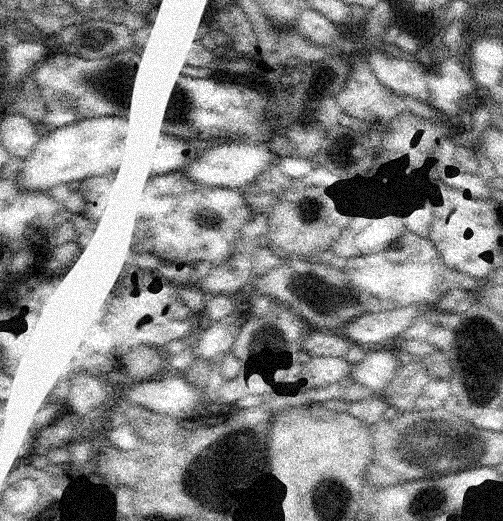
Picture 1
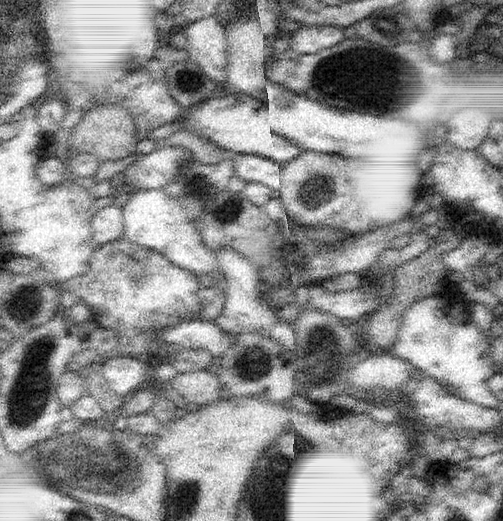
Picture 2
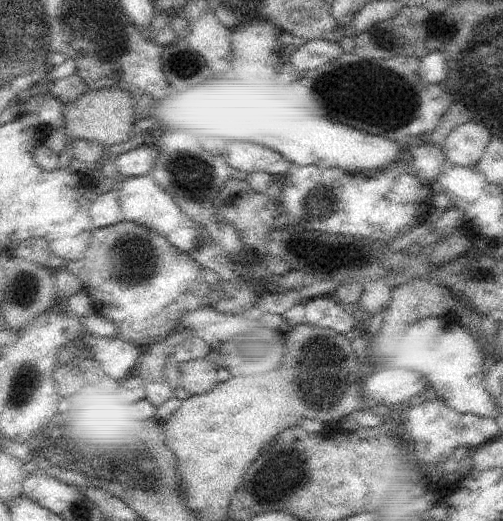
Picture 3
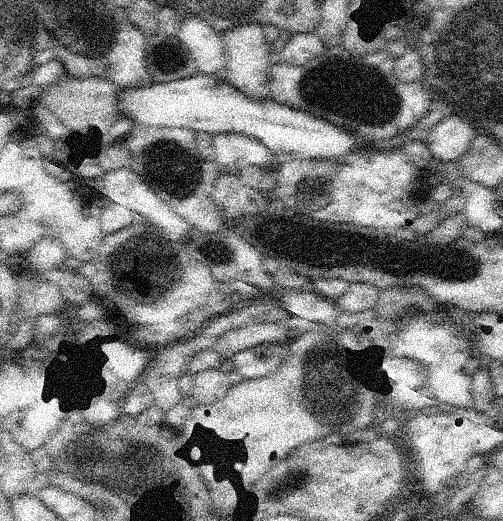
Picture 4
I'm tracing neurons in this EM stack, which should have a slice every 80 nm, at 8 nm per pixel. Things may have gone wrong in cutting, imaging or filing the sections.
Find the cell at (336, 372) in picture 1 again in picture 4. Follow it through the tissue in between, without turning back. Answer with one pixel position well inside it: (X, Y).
(211, 387)

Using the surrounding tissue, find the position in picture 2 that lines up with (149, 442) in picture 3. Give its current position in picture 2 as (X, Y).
(150, 456)

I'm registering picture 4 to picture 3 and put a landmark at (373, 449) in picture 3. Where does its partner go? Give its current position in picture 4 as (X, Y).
(384, 456)

